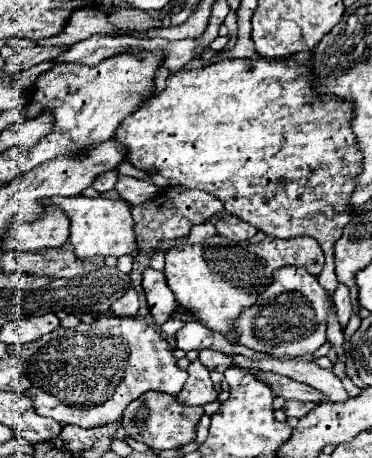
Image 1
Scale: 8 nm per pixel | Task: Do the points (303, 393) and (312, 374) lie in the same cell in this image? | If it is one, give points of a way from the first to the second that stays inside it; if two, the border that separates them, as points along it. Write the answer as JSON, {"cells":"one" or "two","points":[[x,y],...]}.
{"cells":"two","points":[[251,371],[272,372],[276,375],[286,376],[291,378],[291,380],[302,382],[326,394],[329,397],[329,401]]}

